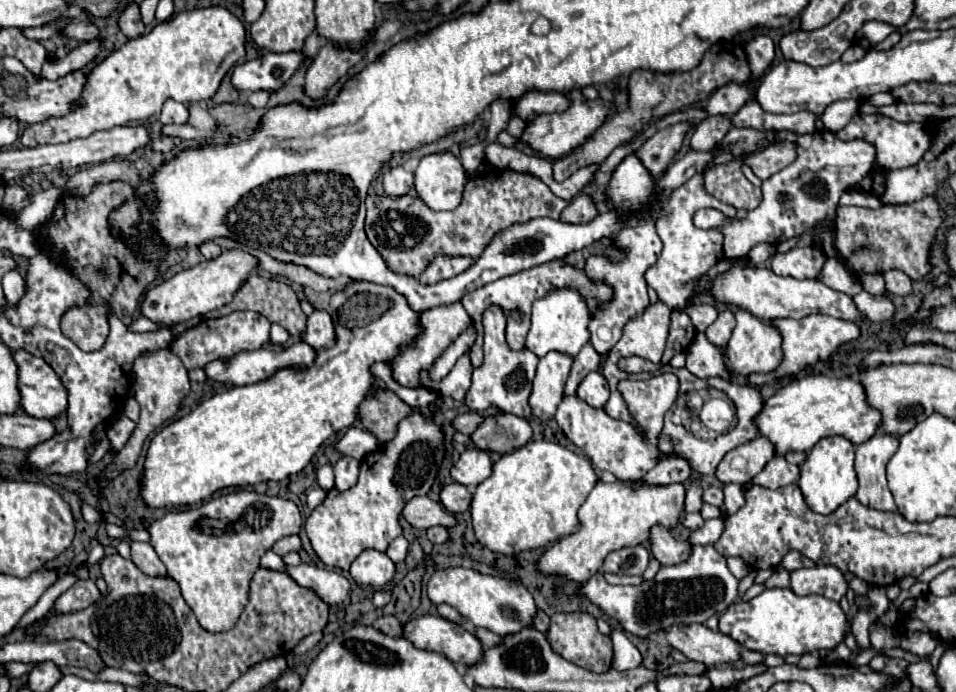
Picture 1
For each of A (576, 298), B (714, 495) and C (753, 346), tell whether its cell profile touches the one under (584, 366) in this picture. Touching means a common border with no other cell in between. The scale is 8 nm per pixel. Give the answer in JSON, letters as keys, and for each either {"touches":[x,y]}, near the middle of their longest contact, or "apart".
{"A":{"touches":[581,349]},"B":"apart","C":"apart"}

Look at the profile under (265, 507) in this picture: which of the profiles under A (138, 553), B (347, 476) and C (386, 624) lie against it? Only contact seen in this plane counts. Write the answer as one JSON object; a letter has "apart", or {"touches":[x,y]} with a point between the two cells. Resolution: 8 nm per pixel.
{"A":{"touches":[159,558]},"B":"apart","C":"apart"}

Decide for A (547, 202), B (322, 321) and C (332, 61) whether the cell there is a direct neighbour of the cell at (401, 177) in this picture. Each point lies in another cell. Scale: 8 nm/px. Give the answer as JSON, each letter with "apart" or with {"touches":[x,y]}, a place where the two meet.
{"A":{"touches":[394,197]},"B":"apart","C":"apart"}

